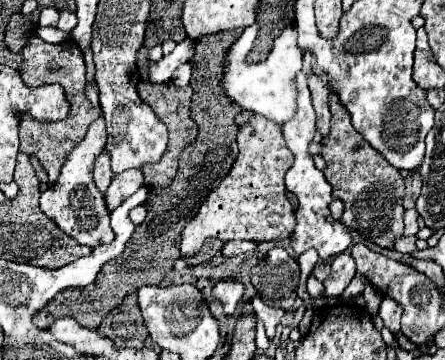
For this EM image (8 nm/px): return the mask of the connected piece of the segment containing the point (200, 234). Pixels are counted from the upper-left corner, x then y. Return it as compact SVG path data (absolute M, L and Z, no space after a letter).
M252 115L250 121L246 121L238 129L236 141L238 141L238 157L232 169L224 175L220 185L212 189L212 193L198 209L196 217L188 221L188 225L182 231L184 257L190 257L196 251L200 251L202 243L208 237L216 237L222 241L244 239L256 243L278 241L290 237L290 229L292 225L296 225L292 205L284 195L286 193L284 175L288 171L288 165L292 165L292 153L284 145L280 125L266 117Z

